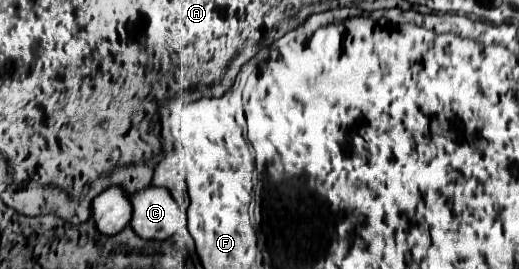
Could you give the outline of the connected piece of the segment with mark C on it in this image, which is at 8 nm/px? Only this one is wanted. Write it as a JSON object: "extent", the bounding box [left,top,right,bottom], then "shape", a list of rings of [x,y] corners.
{"extent":[129,187,179,241],"shape":[[[145,187],[141,191],[129,193],[129,203],[133,209],[129,227],[141,239],[163,241],[175,233],[179,207],[167,189]]]}

